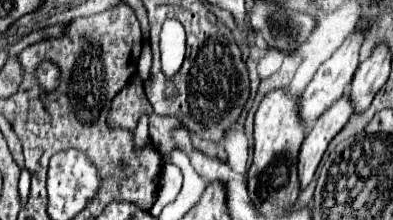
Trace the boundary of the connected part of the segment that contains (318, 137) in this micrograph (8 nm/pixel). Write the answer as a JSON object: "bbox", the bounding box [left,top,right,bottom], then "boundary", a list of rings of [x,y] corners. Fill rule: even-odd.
{"bbox":[298,93,354,189],"boundary":[[[344,93],[310,127],[310,131],[308,131],[308,135],[302,143],[302,151],[300,151],[300,159],[298,159],[298,177],[300,177],[300,187],[302,189],[312,181],[312,177],[316,173],[316,167],[320,165],[320,159],[322,159],[328,143],[348,123],[348,119],[352,115],[354,115],[352,101],[350,101],[348,93]]]}

